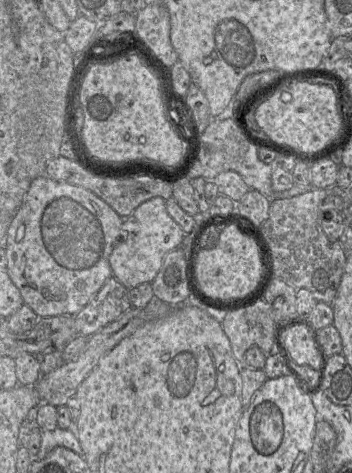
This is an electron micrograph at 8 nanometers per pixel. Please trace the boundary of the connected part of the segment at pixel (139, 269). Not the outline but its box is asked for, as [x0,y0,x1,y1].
[109,197,185,289]

